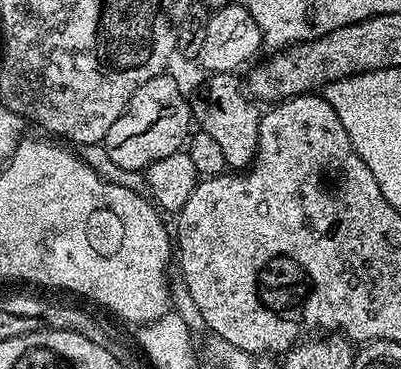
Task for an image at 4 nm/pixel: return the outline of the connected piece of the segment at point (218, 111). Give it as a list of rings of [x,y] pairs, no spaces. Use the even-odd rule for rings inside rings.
[[[233,72],[206,75],[206,80],[194,90],[193,96],[191,92],[191,120],[200,131],[211,134],[230,169],[245,170],[253,163],[257,153],[263,112],[256,108],[258,105],[247,95],[242,81],[240,84],[235,77]]]

